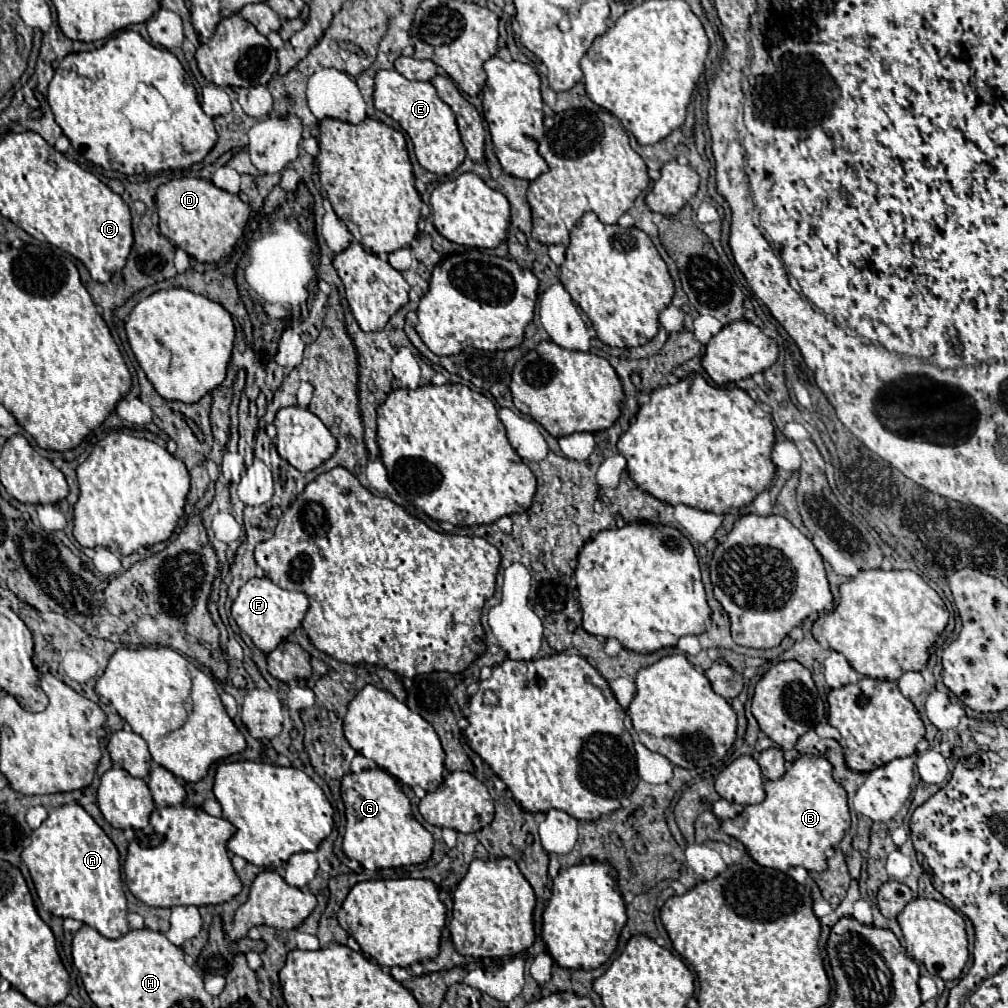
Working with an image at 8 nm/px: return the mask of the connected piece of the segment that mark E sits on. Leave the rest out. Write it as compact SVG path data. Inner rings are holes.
M396 69L378 71L374 77L374 105L384 111L410 135L414 143L414 153L418 163L436 175L450 175L464 159L466 149L460 141L458 125L452 109L438 97L436 89L428 81L410 81L402 77Z

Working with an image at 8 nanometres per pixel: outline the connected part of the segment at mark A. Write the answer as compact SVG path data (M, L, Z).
M62 805L50 811L48 819L32 833L30 845L22 851L38 899L56 917L78 919L108 939L130 931L128 903L122 886L121 863L116 845L80 805Z

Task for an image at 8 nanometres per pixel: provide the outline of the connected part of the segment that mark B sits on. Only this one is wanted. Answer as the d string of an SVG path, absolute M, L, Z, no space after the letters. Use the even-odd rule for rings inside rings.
M802 755L796 759L790 769L776 781L764 781L766 797L762 803L746 805L740 815L734 819L726 819L720 823L718 831L740 841L750 857L762 867L774 867L780 871L788 871L790 867L806 867L808 871L824 871L826 869L826 849L832 849L840 843L840 839L850 829L850 811L846 803L846 791L832 779L832 765L824 757Z

